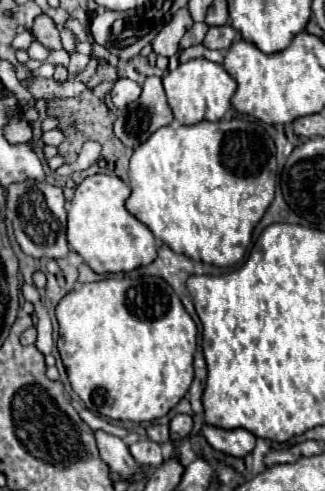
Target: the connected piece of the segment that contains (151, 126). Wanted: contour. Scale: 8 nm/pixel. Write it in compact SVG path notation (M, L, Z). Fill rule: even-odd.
M150 75L142 85L142 95L128 105L116 123L116 135L126 143L128 133L134 145L138 145L144 143L156 129L170 125L172 121L174 117L166 101L162 79L158 75Z

